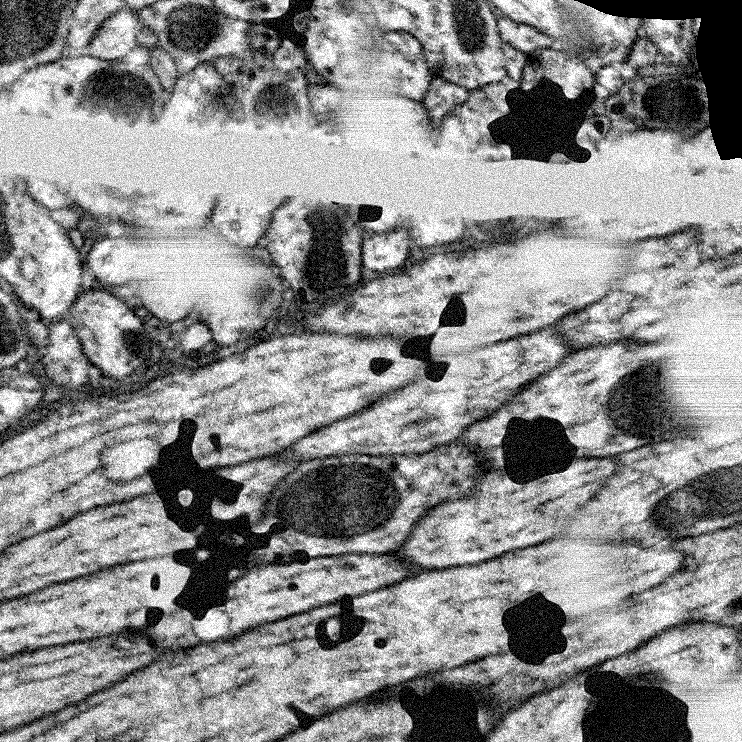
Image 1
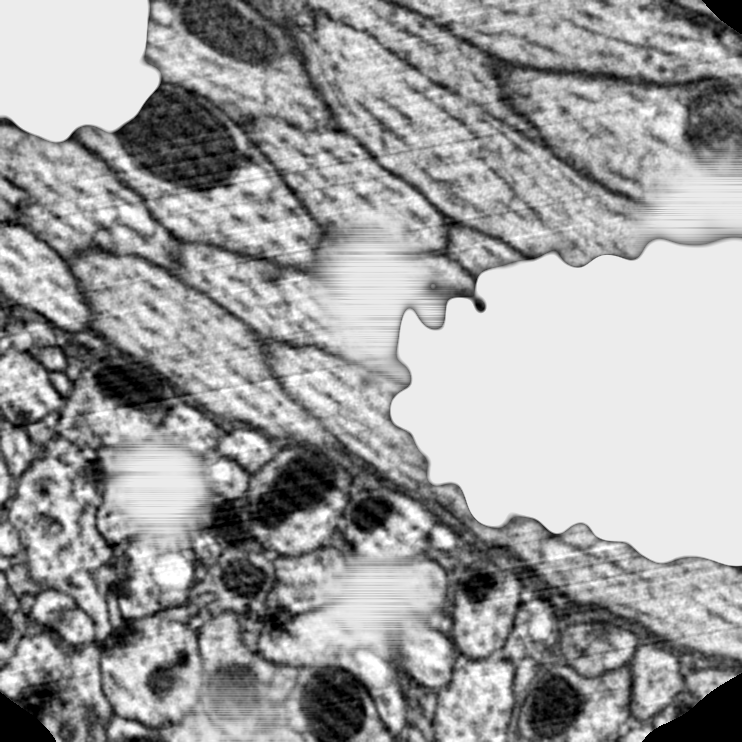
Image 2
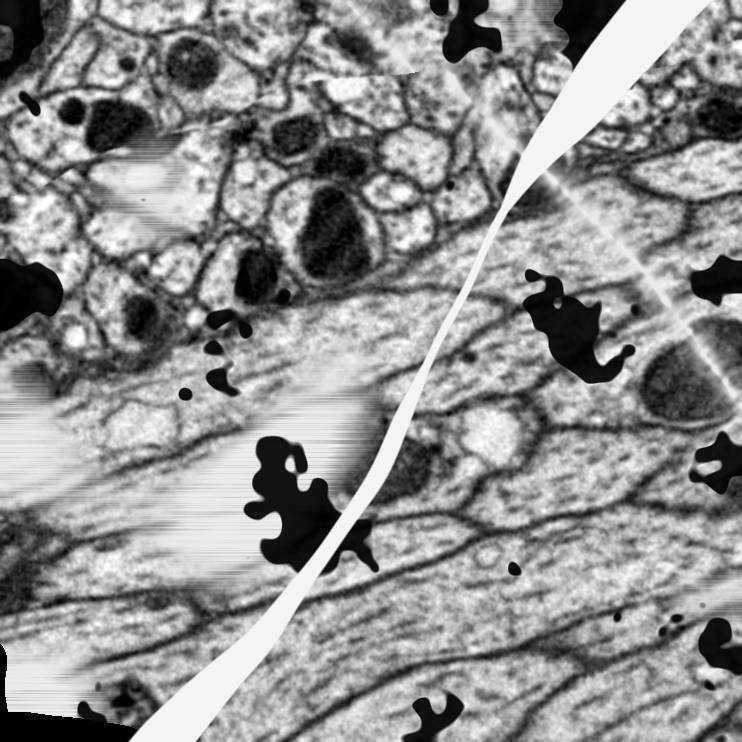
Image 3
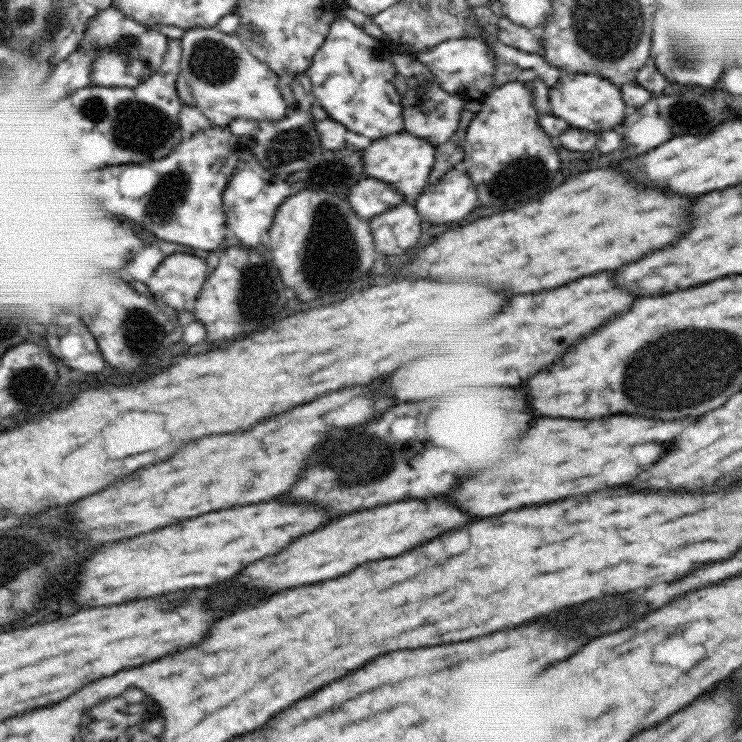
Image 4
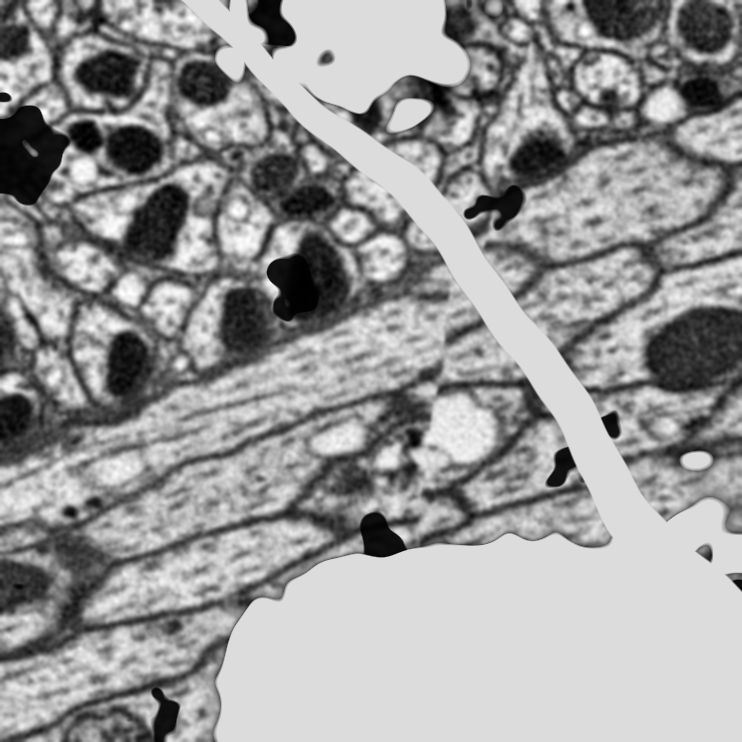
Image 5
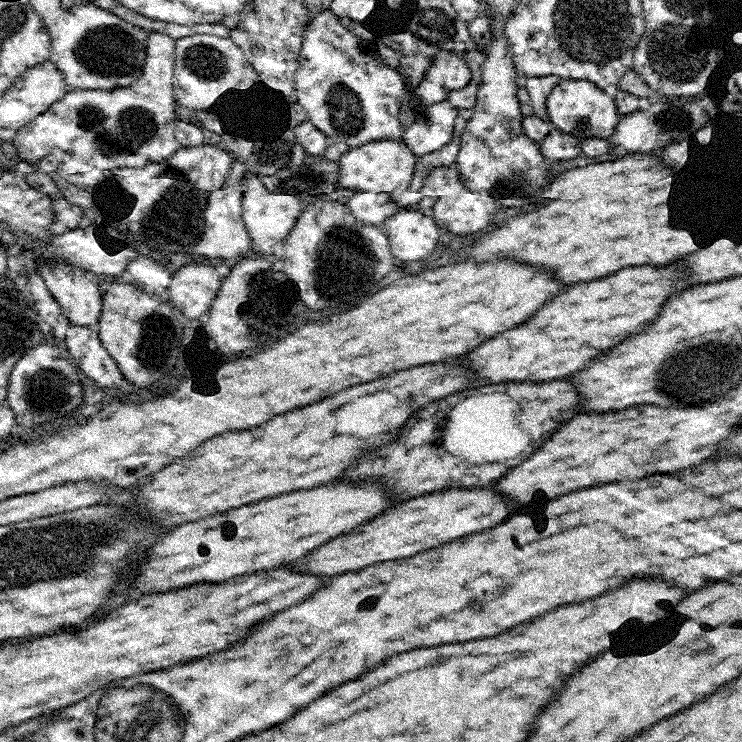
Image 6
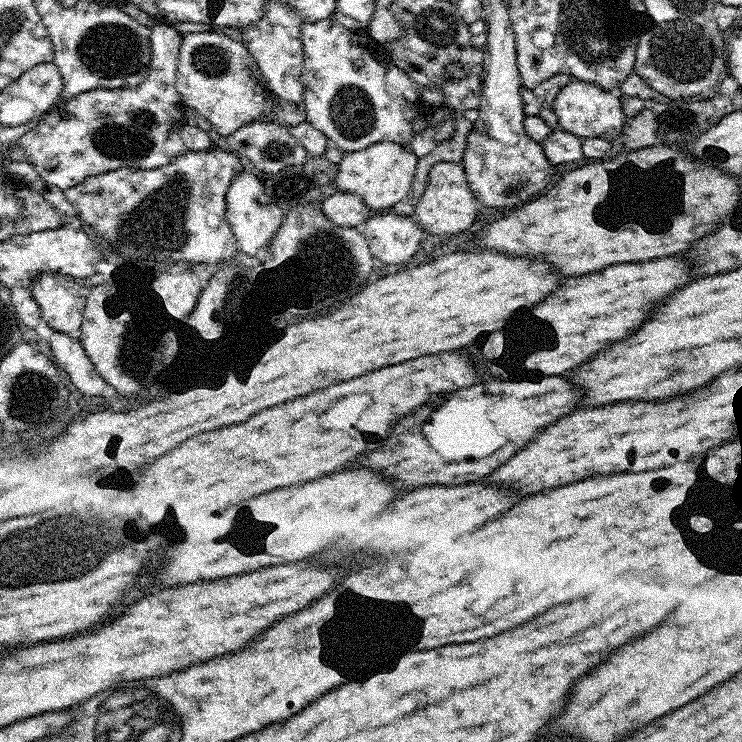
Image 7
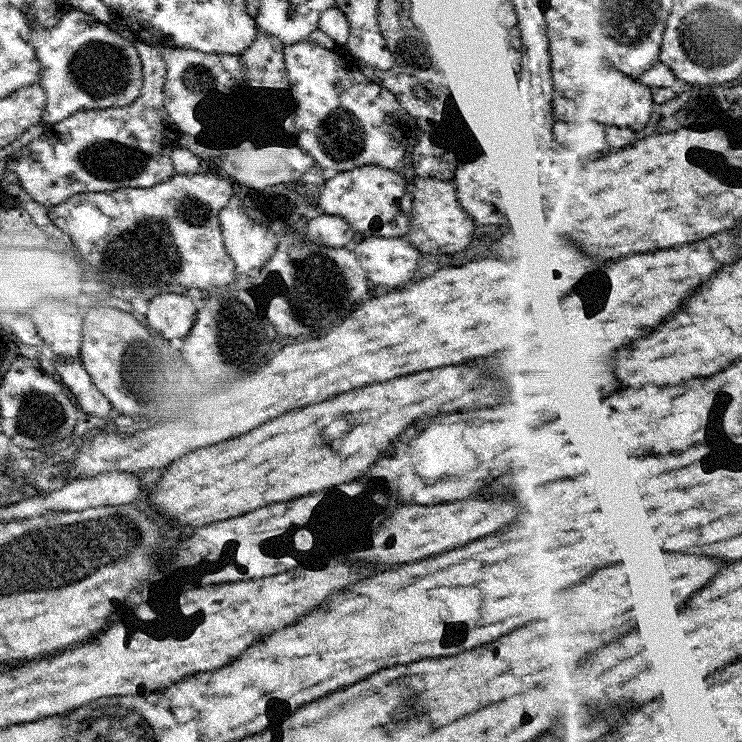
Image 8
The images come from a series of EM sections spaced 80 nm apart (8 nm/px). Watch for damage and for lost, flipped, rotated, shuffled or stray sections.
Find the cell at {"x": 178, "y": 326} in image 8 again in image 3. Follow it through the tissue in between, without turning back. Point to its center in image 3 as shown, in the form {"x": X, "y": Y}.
{"x": 180, "y": 266}

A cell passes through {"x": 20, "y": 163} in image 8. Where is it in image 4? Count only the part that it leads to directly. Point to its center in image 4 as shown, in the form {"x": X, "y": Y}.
{"x": 96, "y": 128}

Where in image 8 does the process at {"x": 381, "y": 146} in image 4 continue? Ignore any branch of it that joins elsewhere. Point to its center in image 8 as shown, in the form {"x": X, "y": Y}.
{"x": 366, "y": 197}

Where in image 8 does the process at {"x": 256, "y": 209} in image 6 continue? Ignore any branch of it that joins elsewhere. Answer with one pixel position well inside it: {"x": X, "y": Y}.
{"x": 250, "y": 245}

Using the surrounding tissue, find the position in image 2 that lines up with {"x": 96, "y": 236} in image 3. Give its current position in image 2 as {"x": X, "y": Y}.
{"x": 450, "y": 671}

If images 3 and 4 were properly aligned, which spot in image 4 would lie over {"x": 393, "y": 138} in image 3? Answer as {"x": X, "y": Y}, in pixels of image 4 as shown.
{"x": 384, "y": 142}

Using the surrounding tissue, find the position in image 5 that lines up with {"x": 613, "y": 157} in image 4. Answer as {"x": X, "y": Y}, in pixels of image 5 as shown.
{"x": 629, "y": 132}

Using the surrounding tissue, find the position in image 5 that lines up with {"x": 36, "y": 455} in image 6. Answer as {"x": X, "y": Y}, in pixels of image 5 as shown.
{"x": 0, "y": 488}

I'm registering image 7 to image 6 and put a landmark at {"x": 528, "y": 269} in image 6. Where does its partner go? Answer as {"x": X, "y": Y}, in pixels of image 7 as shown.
{"x": 508, "y": 267}

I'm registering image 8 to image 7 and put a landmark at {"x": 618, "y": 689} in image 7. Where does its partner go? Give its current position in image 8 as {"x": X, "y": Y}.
{"x": 591, "y": 683}

